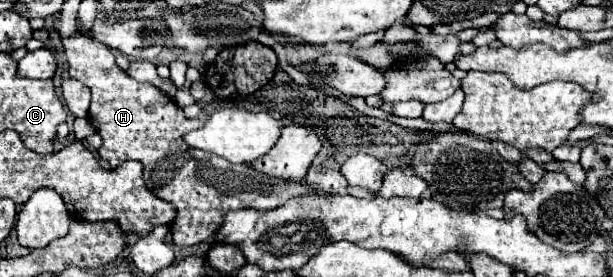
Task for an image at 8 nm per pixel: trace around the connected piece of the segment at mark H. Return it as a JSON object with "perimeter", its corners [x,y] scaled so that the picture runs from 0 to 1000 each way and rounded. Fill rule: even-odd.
{"perimeter":[[[121,119],[117,134],[104,141],[104,184],[111,206],[114,256],[111,271],[117,285],[134,292],[147,329],[150,329],[150,379],[144,401],[144,437],[150,458],[166,495],[166,531],[160,538],[160,560],[179,588],[179,603],[192,603],[202,581],[228,581],[235,603],[235,653],[238,675],[261,718],[281,733],[287,747],[287,783],[281,805],[281,863],[290,892],[310,892],[310,884],[326,884],[336,877],[349,834],[362,812],[362,791],[372,762],[382,755],[418,755],[418,762],[437,762],[447,747],[457,747],[470,733],[473,718],[483,718],[486,704],[499,704],[506,690],[529,704],[532,690],[515,682],[512,668],[502,668],[499,646],[486,661],[460,661],[460,646],[437,646],[437,632],[427,632],[424,617],[414,617],[411,596],[382,596],[349,552],[336,552],[326,538],[313,538],[303,509],[300,487],[330,458],[339,437],[339,408],[326,408],[316,430],[307,430],[300,401],[287,379],[284,357],[274,343],[264,343],[248,300],[228,300],[209,278],[199,249],[192,249],[186,220],[186,191],[170,162],[157,155],[153,141],[137,134],[134,119]]]}

